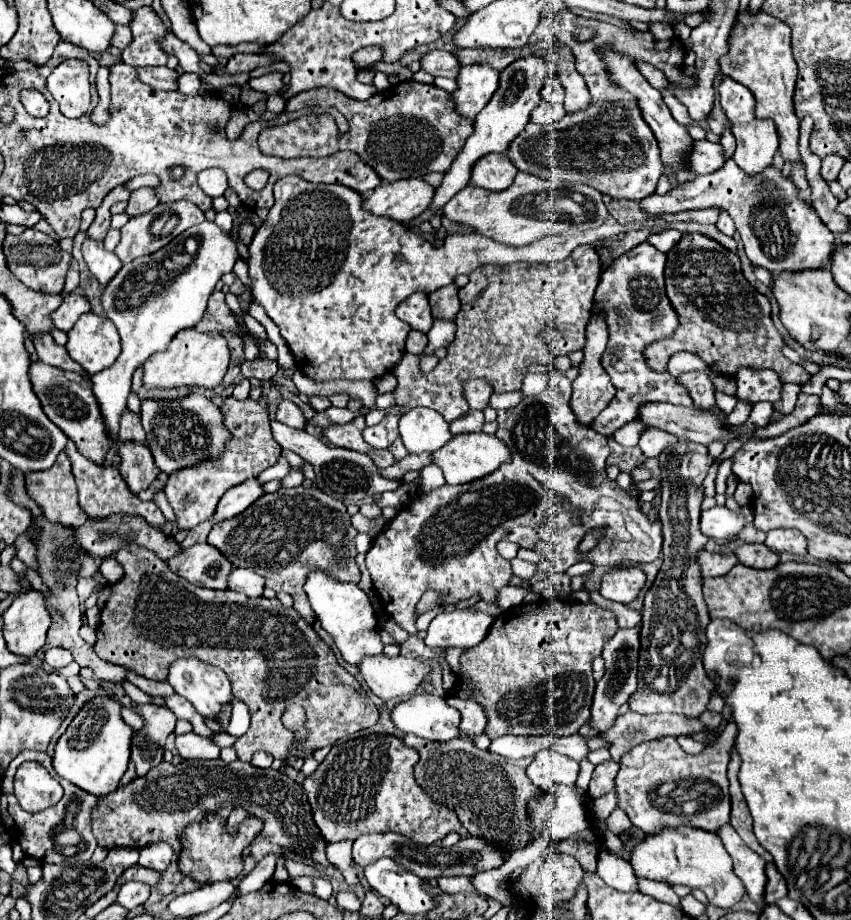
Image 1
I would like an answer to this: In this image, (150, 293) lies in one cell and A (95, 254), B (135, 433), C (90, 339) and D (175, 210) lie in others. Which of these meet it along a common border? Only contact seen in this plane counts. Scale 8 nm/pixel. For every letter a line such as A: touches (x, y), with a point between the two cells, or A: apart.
A: touches (112, 277)
B: touches (118, 422)
C: touches (120, 344)
D: touches (164, 245)

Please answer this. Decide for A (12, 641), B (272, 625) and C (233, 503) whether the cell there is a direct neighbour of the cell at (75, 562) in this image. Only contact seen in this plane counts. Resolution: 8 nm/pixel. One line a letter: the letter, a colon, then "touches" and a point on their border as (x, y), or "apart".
A: touches (50, 621)
B: touches (107, 661)
C: apart

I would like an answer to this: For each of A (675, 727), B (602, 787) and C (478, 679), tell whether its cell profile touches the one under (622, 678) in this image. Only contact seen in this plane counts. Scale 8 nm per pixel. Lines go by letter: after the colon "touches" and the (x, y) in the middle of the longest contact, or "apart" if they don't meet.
A: touches (610, 727)
B: apart
C: touches (592, 700)

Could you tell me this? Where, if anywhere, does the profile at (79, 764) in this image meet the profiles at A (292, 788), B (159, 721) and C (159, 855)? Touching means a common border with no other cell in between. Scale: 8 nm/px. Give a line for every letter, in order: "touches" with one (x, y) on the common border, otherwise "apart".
A: touches (109, 793)
B: touches (130, 745)
C: apart

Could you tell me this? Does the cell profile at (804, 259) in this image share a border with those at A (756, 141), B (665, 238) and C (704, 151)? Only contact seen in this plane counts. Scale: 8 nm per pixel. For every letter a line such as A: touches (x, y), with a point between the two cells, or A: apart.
A: touches (744, 171)
B: apart
C: touches (713, 172)

